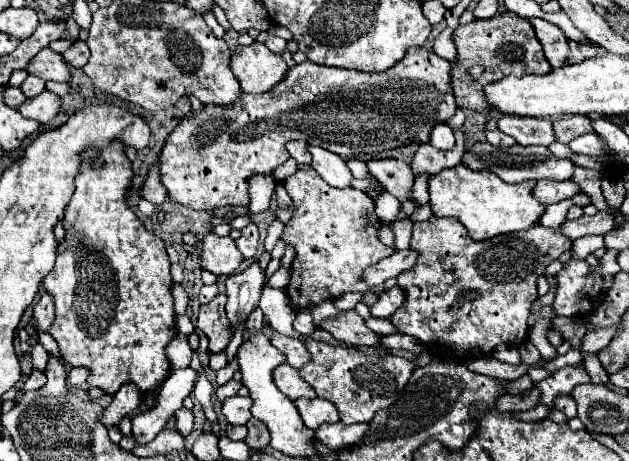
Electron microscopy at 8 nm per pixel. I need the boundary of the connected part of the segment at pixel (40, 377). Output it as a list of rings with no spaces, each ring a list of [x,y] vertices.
[[[33,369],[33,373],[29,373],[29,377],[27,377],[23,389],[25,389],[25,391],[35,391],[35,389],[43,387],[43,383],[45,383],[45,375],[43,375],[43,371]]]

